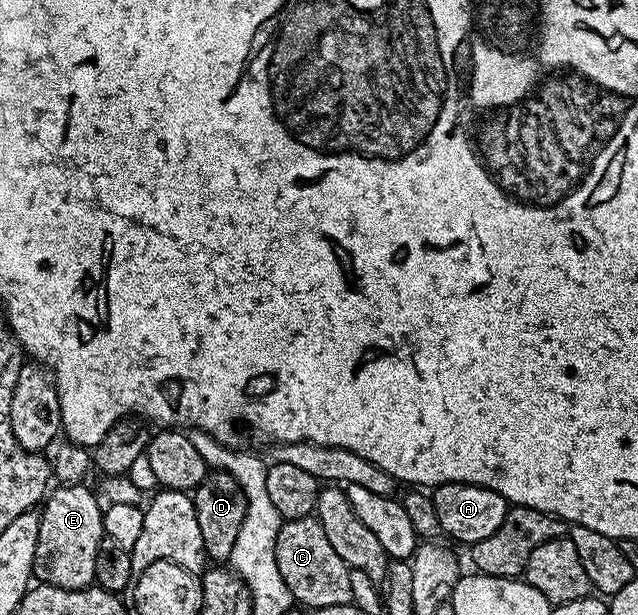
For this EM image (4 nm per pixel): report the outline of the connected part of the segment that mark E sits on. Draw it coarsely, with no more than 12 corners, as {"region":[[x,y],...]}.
{"region":[[60,485],[39,512],[33,576],[94,583],[106,538],[88,485]]}

